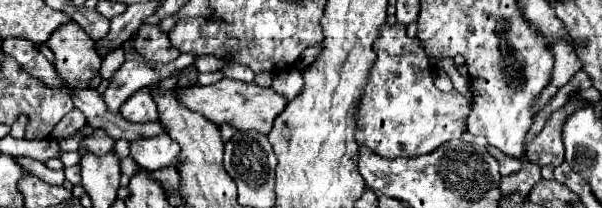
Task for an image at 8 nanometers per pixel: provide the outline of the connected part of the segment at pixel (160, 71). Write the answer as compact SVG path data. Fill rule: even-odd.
M182 53L177 59L167 64L158 64L154 69L143 60L125 60L121 68L113 74L109 80L109 86L103 94L103 100L111 112L119 112L123 102L135 94L139 88L151 86L170 77L175 70L184 69L194 63L195 58L191 54Z

